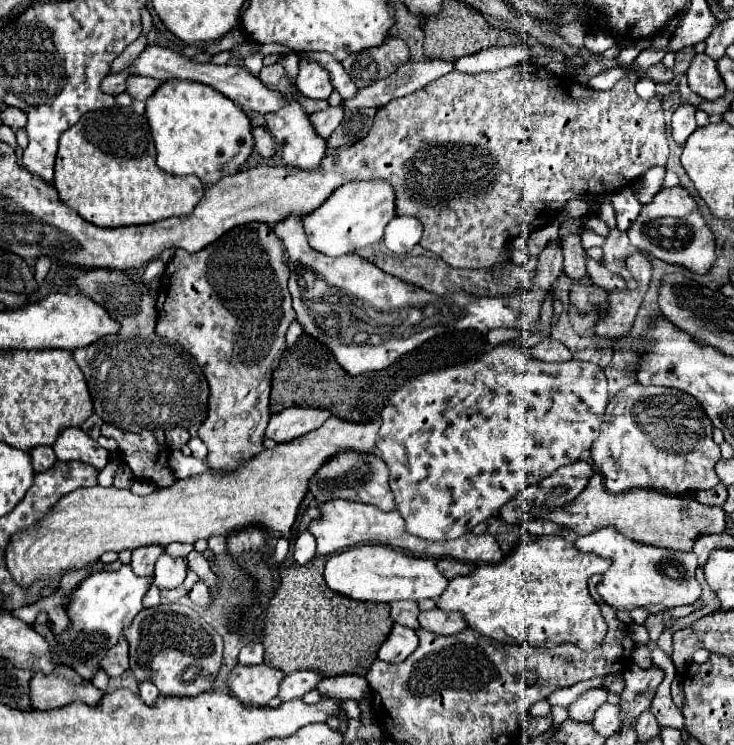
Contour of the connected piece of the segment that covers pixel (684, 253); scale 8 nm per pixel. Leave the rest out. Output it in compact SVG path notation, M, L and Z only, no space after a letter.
M683 186L663 188L651 204L641 208L627 234L637 250L645 250L667 264L683 266L689 272L707 274L715 264L715 236L703 220L697 202Z

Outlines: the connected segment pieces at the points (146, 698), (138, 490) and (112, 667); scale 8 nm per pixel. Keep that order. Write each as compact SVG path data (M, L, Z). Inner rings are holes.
M139 682L139 696L143 698L143 702L153 704L153 702L155 702L155 698L159 696L157 686L155 686L155 684L151 684L151 682Z
M135 480L133 484L131 484L131 488L129 488L133 494L137 494L137 496L147 496L147 494L151 494L153 490L157 490L157 486L153 484L153 482L141 482L141 480Z
M121 638L111 650L108 650L105 658L101 660L101 668L107 672L109 678L117 678L123 672L129 670L129 654L127 654L129 646L127 640Z

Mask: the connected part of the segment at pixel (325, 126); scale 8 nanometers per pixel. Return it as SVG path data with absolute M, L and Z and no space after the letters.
M341 106L325 108L325 110L319 110L311 116L311 122L313 122L317 134L325 140L333 134L333 130L339 126L341 120L343 120L343 108Z

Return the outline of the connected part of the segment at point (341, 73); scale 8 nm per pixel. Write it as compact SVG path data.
M309 52L309 54L303 54L303 56L305 56L305 58L311 58L311 60L317 60L317 62L329 72L331 84L333 84L333 88L341 94L341 98L351 98L351 96L355 96L355 92L357 92L355 84L351 84L351 80L349 80L347 72L343 70L341 62L337 62L331 54L327 54L327 52Z

